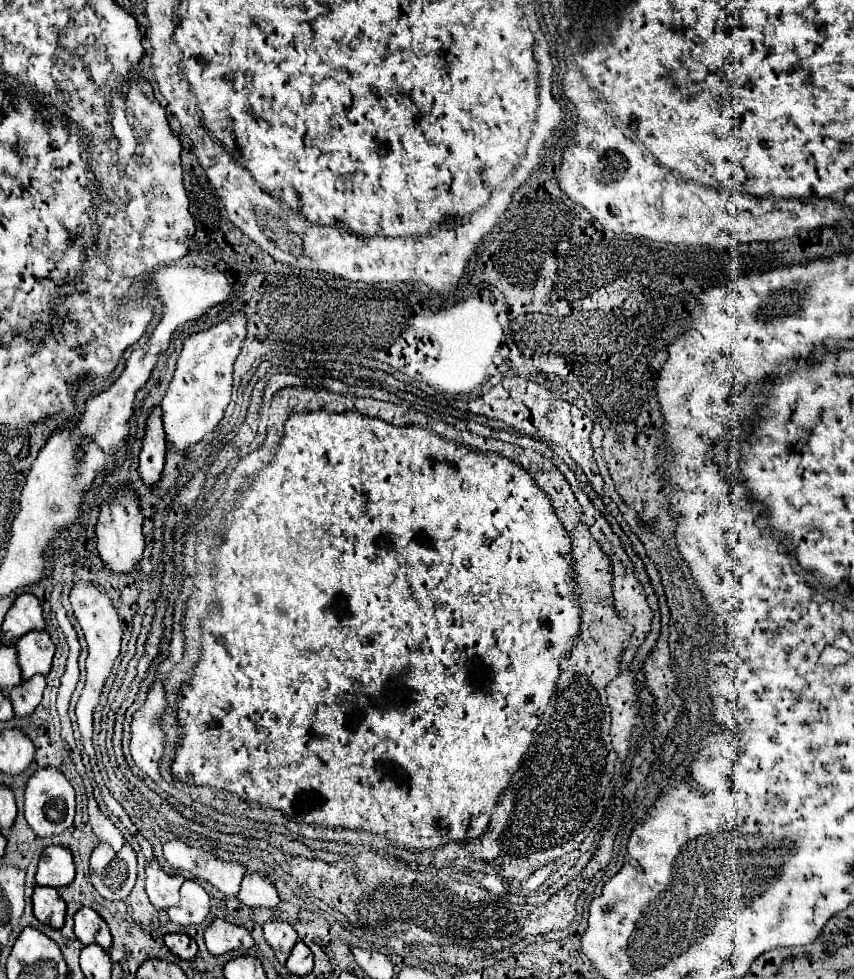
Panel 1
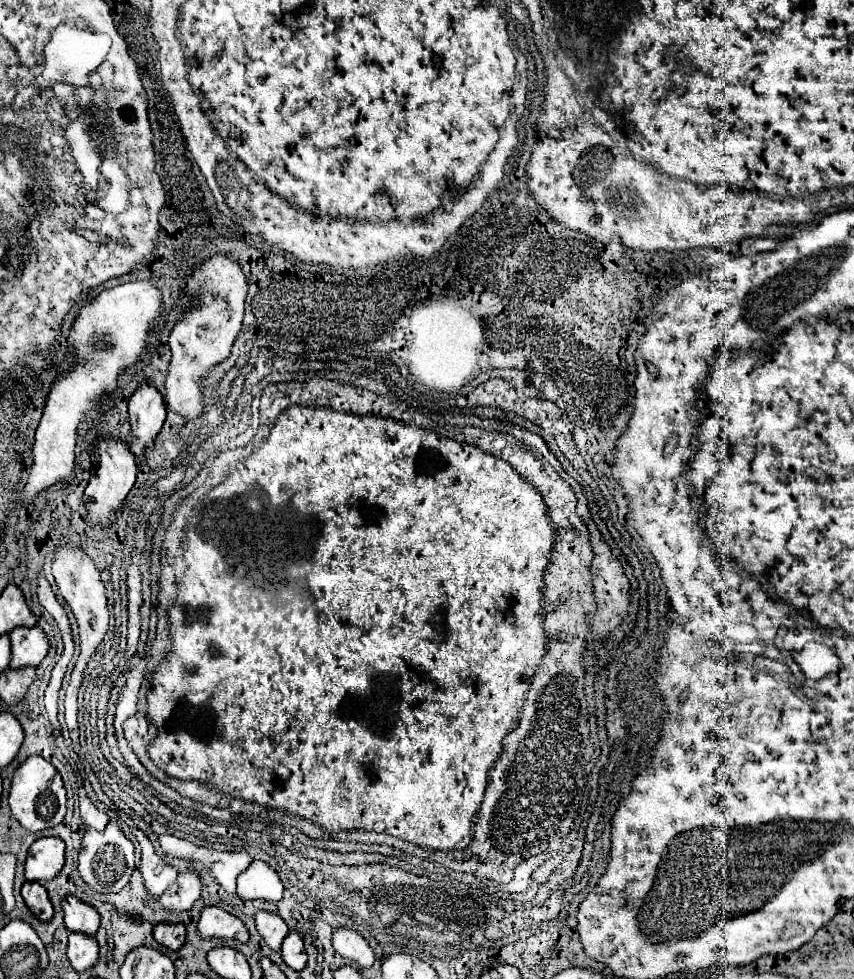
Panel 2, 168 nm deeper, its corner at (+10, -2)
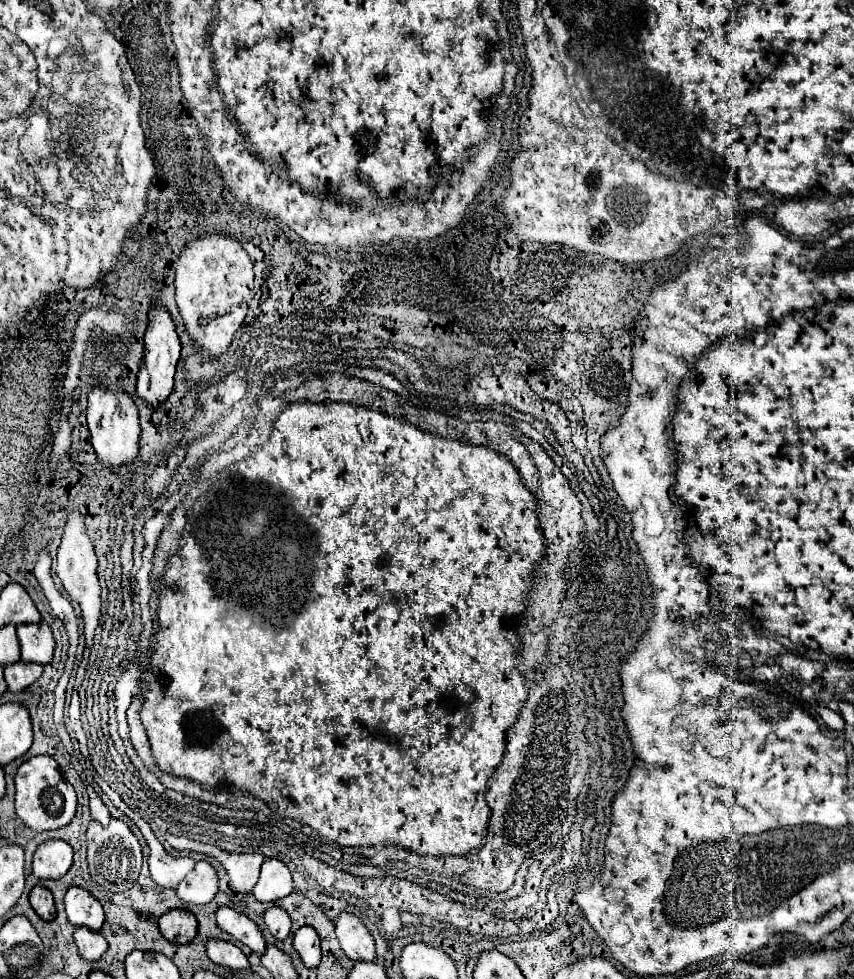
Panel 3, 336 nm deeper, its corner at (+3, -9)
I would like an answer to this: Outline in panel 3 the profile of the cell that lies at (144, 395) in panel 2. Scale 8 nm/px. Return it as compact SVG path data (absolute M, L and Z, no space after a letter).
M155 306L149 312L149 328L145 332L145 358L137 376L137 396L151 408L159 408L159 404L163 404L169 394L173 392L173 374L175 374L175 366L179 360L179 338L175 334L175 326L173 320L169 316L169 312L161 306Z

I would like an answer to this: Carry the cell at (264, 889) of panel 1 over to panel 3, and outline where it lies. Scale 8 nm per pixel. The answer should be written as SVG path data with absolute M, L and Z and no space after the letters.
M269 858L263 862L259 882L253 888L253 896L259 902L277 902L285 896L289 896L293 890L293 880L289 868L275 858Z

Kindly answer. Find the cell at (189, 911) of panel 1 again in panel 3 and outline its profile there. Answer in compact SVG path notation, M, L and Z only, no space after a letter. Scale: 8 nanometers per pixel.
M199 860L195 864L195 868L185 876L185 880L177 886L177 896L185 904L205 906L207 902L213 900L217 890L219 888L217 888L217 872L215 872L215 868L209 862Z

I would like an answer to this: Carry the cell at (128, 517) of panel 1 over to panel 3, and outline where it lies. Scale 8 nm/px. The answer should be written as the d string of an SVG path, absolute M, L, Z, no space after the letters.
M93 388L87 404L87 424L91 432L91 444L107 470L119 474L119 470L139 458L139 416L133 400L127 394L111 392L105 388Z

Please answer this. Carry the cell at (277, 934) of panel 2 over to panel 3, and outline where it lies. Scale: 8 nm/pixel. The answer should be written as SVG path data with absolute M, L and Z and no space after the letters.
M275 906L275 908L269 908L269 910L265 912L263 920L265 920L269 932L271 932L279 942L283 942L283 940L289 936L291 920L289 920L289 916L287 916L287 912L285 912L283 908L277 908L277 906Z

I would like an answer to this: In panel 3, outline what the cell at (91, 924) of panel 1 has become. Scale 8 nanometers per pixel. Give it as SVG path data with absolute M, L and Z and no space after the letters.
M71 886L65 894L65 910L67 910L67 918L73 926L85 926L91 928L93 932L99 932L103 922L105 922L105 914L101 904L83 888Z

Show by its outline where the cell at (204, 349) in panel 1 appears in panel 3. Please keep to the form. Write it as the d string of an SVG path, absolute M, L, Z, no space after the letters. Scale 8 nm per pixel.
M209 232L203 238L193 240L189 246L185 246L179 254L179 260L175 262L175 300L181 312L181 318L185 322L185 328L191 336L191 340L199 346L201 354L207 358L217 358L225 354L233 342L235 332L241 328L243 318L247 314L249 302L253 300L253 262L249 260L247 252L241 248L241 244L225 234Z

